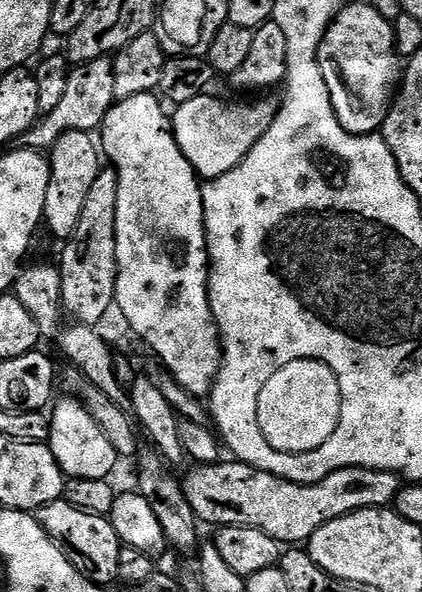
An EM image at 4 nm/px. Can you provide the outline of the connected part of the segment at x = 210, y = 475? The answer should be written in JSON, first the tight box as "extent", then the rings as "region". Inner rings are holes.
{"extent":[182,460,402,544],"region":[[[221,460],[212,466],[196,464],[191,468],[193,470],[188,475],[183,475],[182,485],[186,492],[186,500],[190,500],[190,508],[194,508],[197,519],[201,523],[209,522],[212,528],[222,526],[258,528],[262,532],[266,532],[266,536],[274,536],[274,540],[281,544],[307,543],[308,538],[314,536],[314,532],[318,532],[318,528],[322,528],[322,524],[330,524],[330,520],[338,520],[338,516],[346,516],[359,510],[391,507],[395,503],[402,485],[399,474],[389,470],[371,470],[361,466],[335,470],[330,472],[330,476],[309,486],[279,478],[270,472],[235,460]]]}

